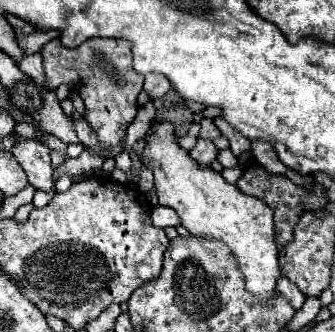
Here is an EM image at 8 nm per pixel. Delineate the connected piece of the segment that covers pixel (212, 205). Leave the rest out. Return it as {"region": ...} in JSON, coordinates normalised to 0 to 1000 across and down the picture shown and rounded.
{"region":[[[499,364],[451,377],[451,401],[433,407],[433,443],[415,473],[433,509],[457,515],[463,527],[463,581],[475,593],[475,617],[522,630],[540,678],[558,684],[570,708],[654,720],[666,696],[666,708],[678,708],[666,732],[678,732],[701,762],[713,810],[737,840],[737,877],[749,877],[767,901],[803,901],[815,883],[827,883],[821,852],[839,828],[839,804],[833,750],[821,744],[815,720],[815,636],[797,623],[797,611],[719,581],[701,557],[678,551],[660,521],[636,515],[630,503],[600,503],[588,485],[576,485],[564,455],[534,443],[522,389]]]}

